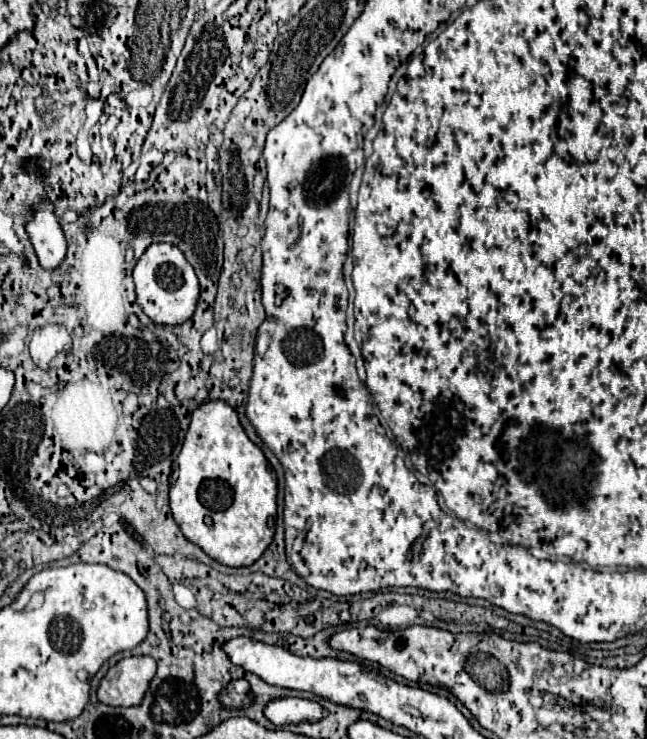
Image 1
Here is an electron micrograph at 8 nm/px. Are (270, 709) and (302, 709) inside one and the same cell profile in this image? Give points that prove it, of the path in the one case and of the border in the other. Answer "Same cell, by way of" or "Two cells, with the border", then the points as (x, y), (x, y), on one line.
Same cell, by way of (286, 710)

